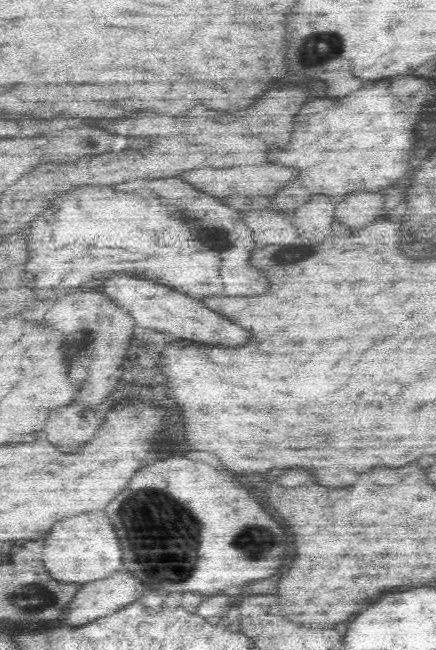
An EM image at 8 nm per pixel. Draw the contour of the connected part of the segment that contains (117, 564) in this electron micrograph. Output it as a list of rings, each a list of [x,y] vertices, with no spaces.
[[[102,512],[96,514],[76,514],[56,522],[44,536],[42,562],[48,574],[62,583],[82,585],[100,578],[106,578],[122,570],[122,554],[118,540]]]

